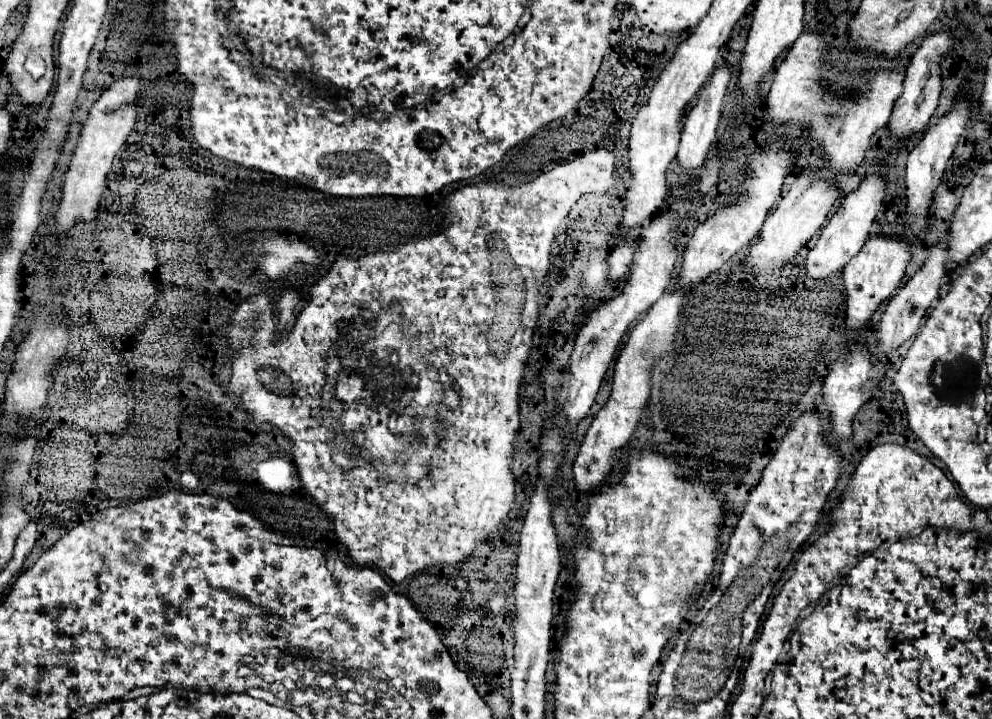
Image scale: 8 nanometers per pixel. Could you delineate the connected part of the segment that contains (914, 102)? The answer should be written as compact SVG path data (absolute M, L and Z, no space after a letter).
M937 32L929 38L923 40L923 44L919 46L919 50L913 54L907 70L905 70L905 80L903 80L903 94L899 96L899 100L895 100L893 104L893 114L887 122L887 132L891 138L895 138L897 142L905 142L915 134L921 134L923 128L927 128L929 118L933 116L935 108L937 108L937 98L941 92L941 70L939 70L939 62L941 56L947 54L947 50L953 48L953 42L949 38L949 32Z

